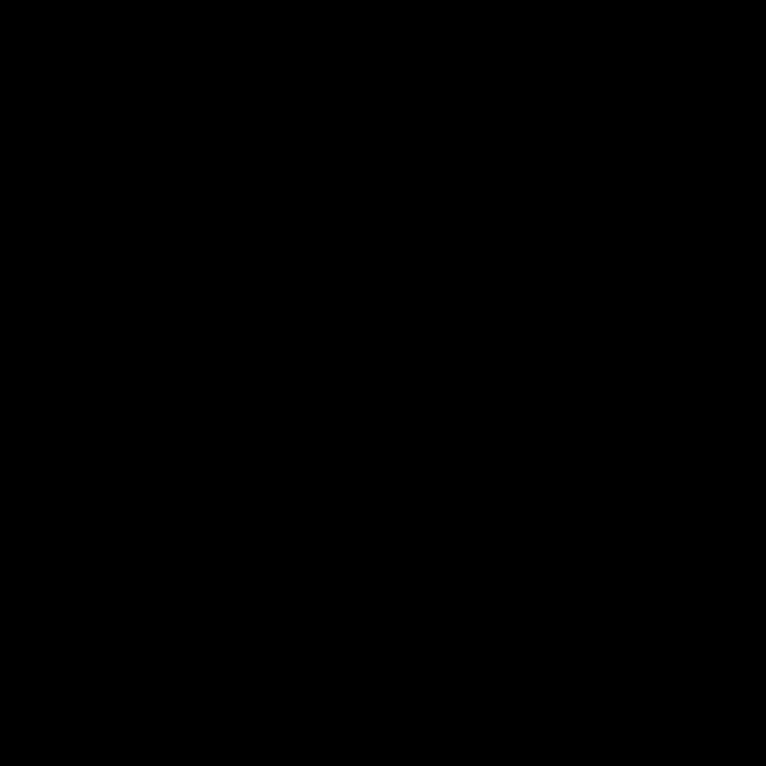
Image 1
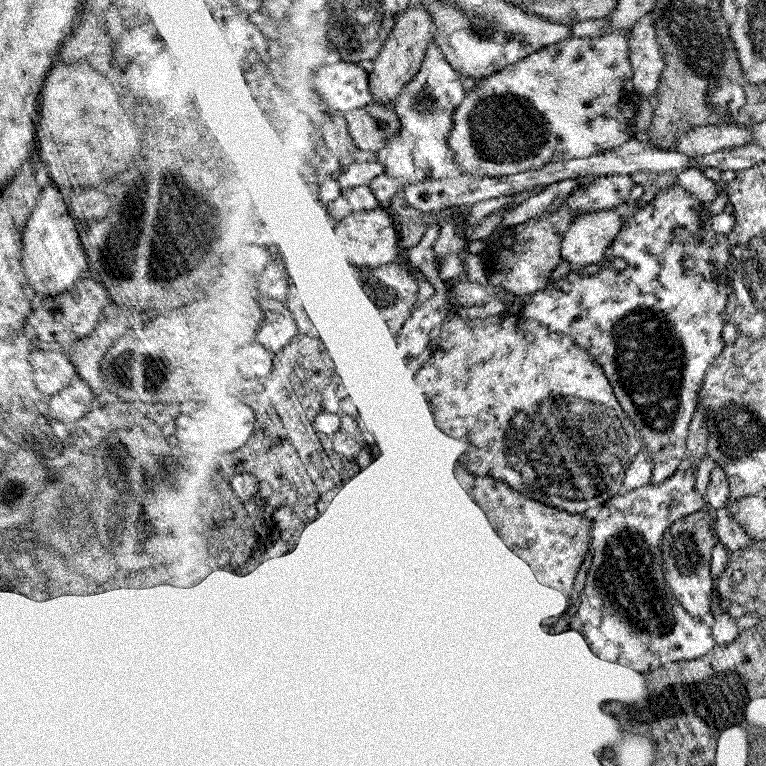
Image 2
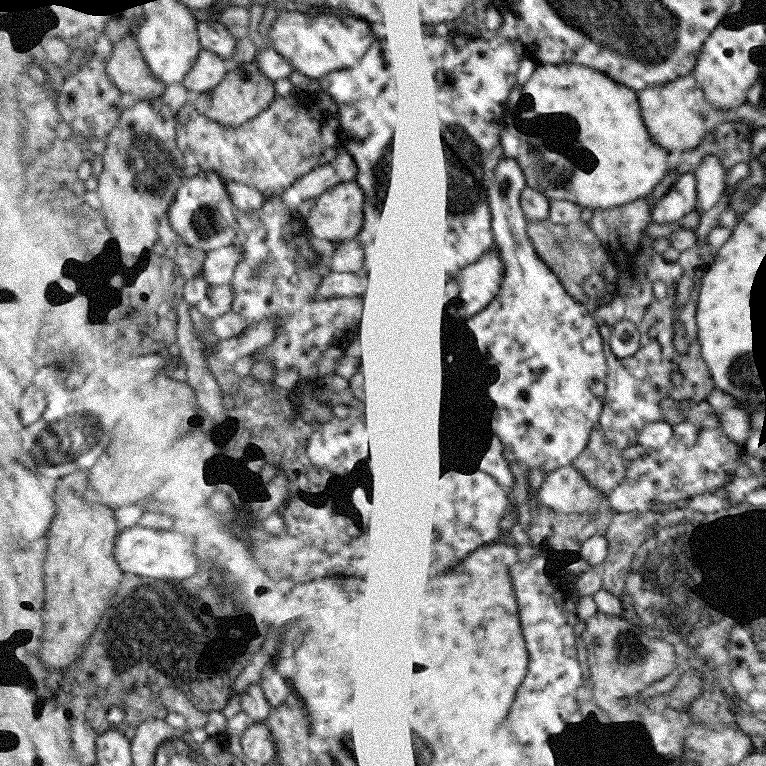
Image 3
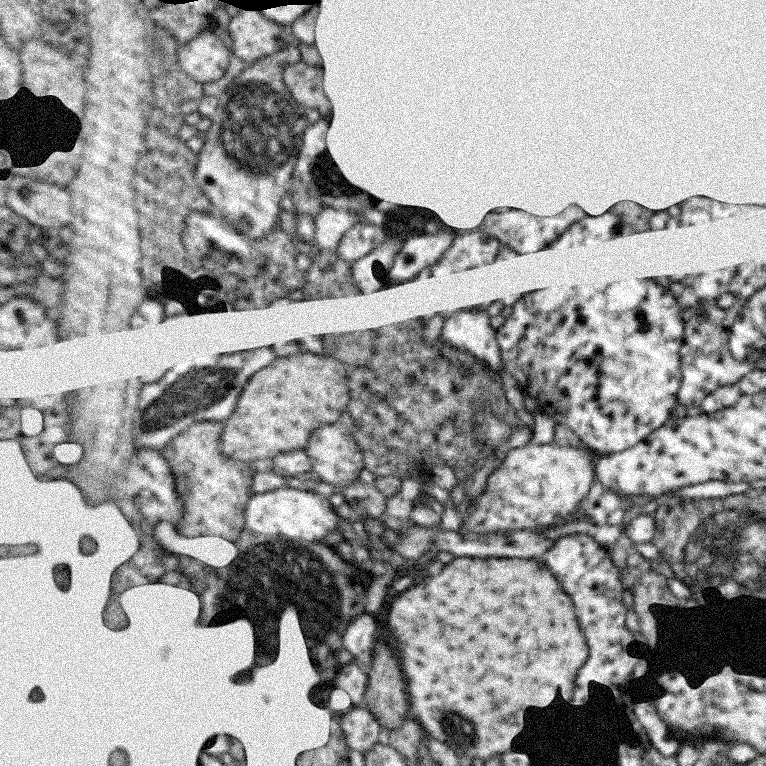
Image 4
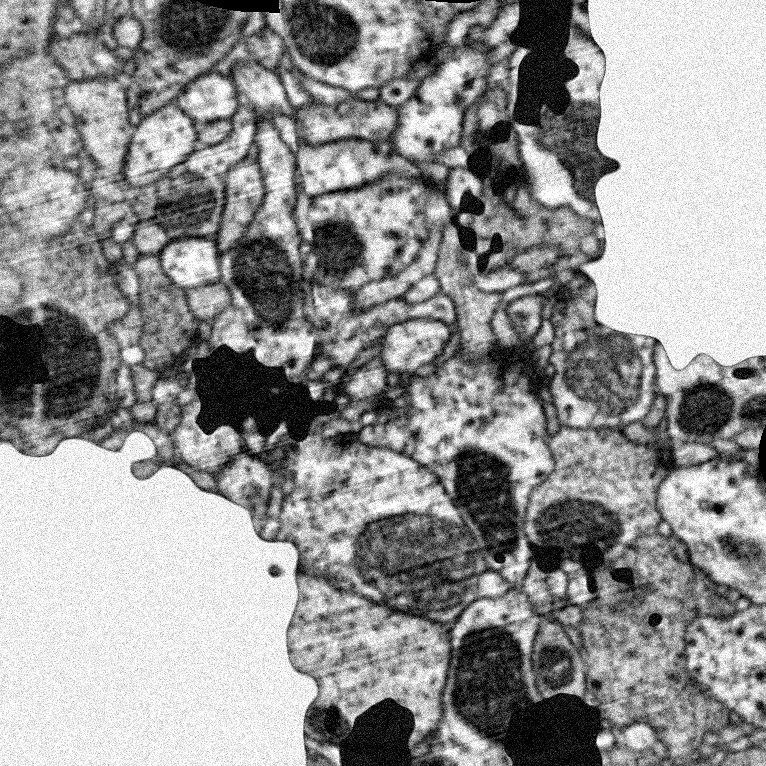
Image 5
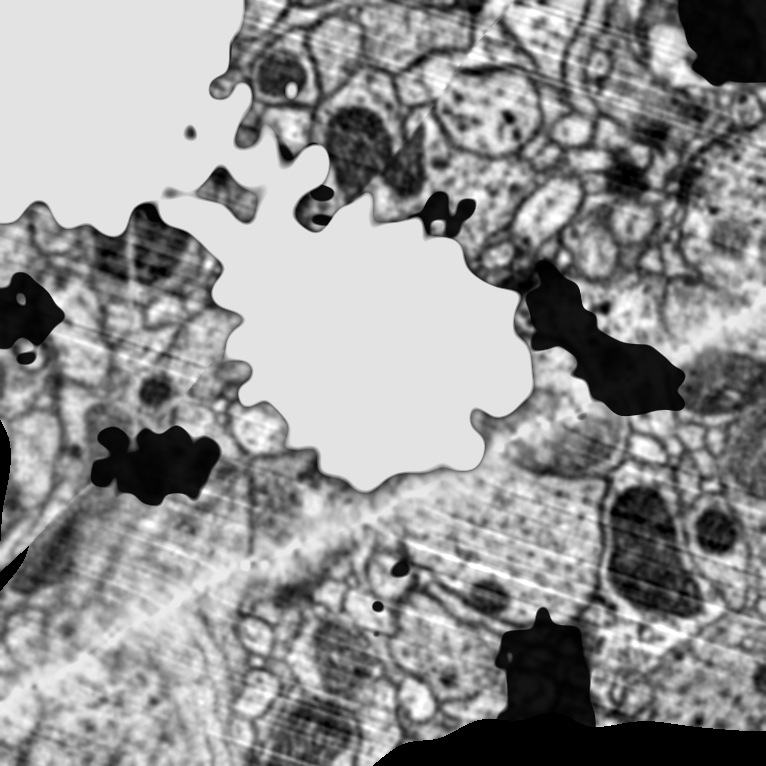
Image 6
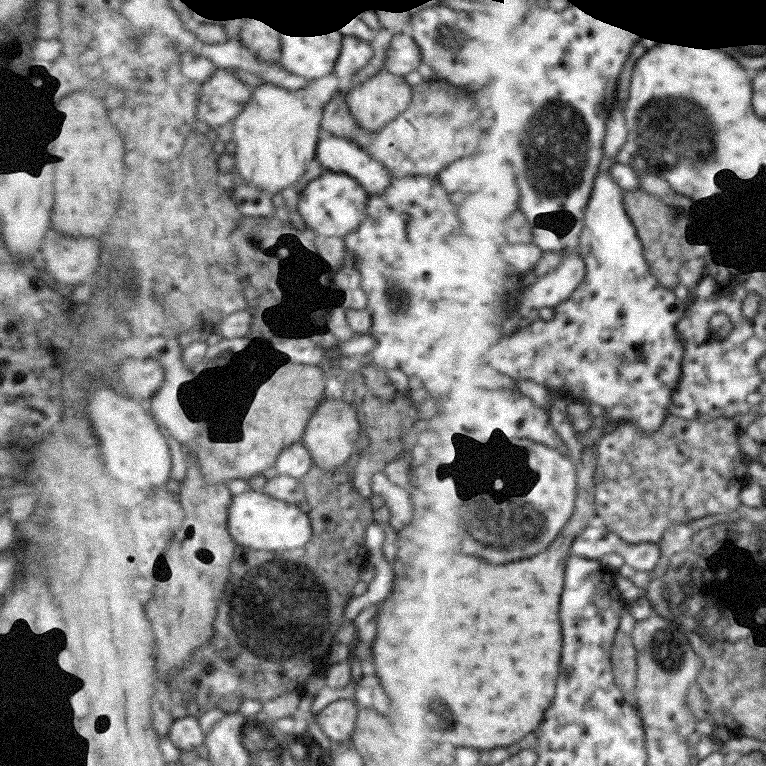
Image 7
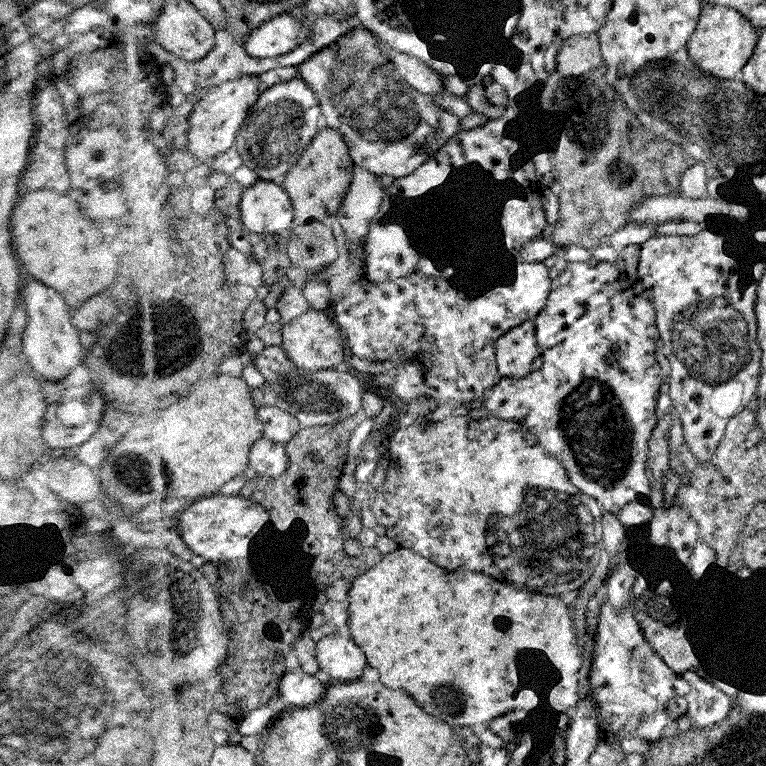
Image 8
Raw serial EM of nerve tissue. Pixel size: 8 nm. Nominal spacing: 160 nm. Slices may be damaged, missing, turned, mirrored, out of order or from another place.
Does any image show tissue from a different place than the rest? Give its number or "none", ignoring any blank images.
none

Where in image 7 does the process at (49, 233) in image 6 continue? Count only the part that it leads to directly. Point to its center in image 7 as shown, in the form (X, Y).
(69, 260)

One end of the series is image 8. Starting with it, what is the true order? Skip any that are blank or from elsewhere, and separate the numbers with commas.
8, 2, 5, 6, 7, 3, 4

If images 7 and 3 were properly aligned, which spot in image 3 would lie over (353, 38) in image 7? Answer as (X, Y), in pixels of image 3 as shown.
(203, 48)

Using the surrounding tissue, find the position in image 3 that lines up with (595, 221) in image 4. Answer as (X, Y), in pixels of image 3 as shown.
(534, 282)

